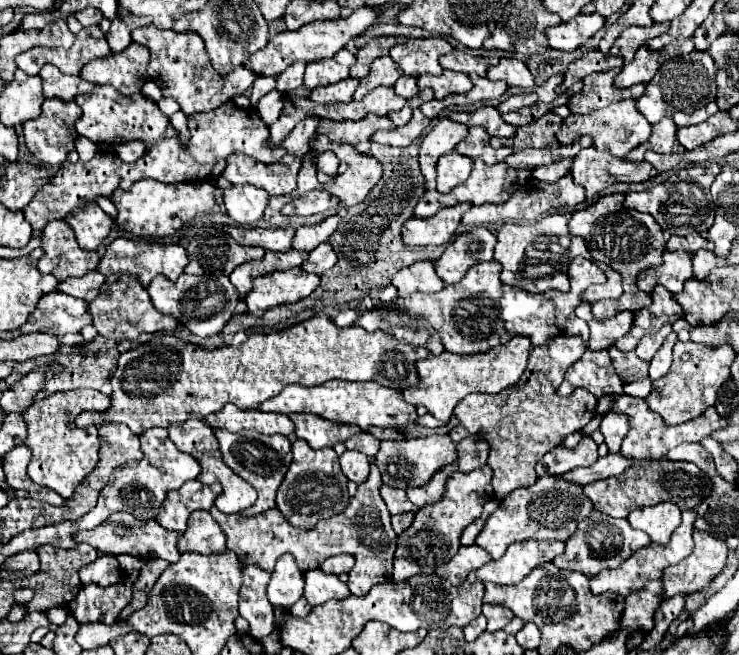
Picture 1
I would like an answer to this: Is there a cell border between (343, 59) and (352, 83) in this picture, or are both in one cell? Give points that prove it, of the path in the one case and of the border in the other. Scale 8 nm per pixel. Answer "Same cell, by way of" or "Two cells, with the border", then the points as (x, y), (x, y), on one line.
Two cells, with the border (310, 91), (312, 91), (314, 88), (319, 88), (328, 84), (334, 84), (334, 82), (339, 82), (340, 80), (345, 80), (346, 78), (350, 77)

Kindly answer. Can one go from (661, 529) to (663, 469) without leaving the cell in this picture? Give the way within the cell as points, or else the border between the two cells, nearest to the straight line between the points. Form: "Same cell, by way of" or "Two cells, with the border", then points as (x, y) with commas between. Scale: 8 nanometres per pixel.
Two cells, with the border (627, 519), (628, 514), (630, 514), (630, 512), (634, 508), (655, 506), (656, 504), (667, 501), (677, 504), (681, 508), (681, 511), (683, 511)

